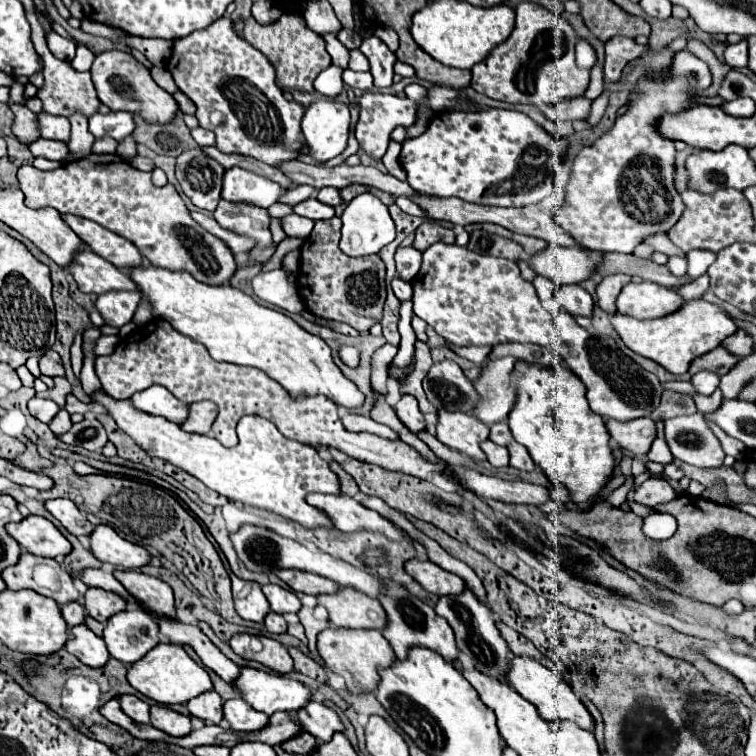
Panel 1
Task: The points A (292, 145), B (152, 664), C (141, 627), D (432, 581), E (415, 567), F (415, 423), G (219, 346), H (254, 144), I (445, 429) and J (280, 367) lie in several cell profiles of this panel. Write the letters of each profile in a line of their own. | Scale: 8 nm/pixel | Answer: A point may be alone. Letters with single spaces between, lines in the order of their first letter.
A H
B
C
D E
F
G J
I

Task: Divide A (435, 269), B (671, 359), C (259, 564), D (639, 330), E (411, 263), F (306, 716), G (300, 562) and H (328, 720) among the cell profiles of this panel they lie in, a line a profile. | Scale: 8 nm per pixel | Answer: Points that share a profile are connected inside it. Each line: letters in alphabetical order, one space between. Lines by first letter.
A
B D
C G
E
F H

